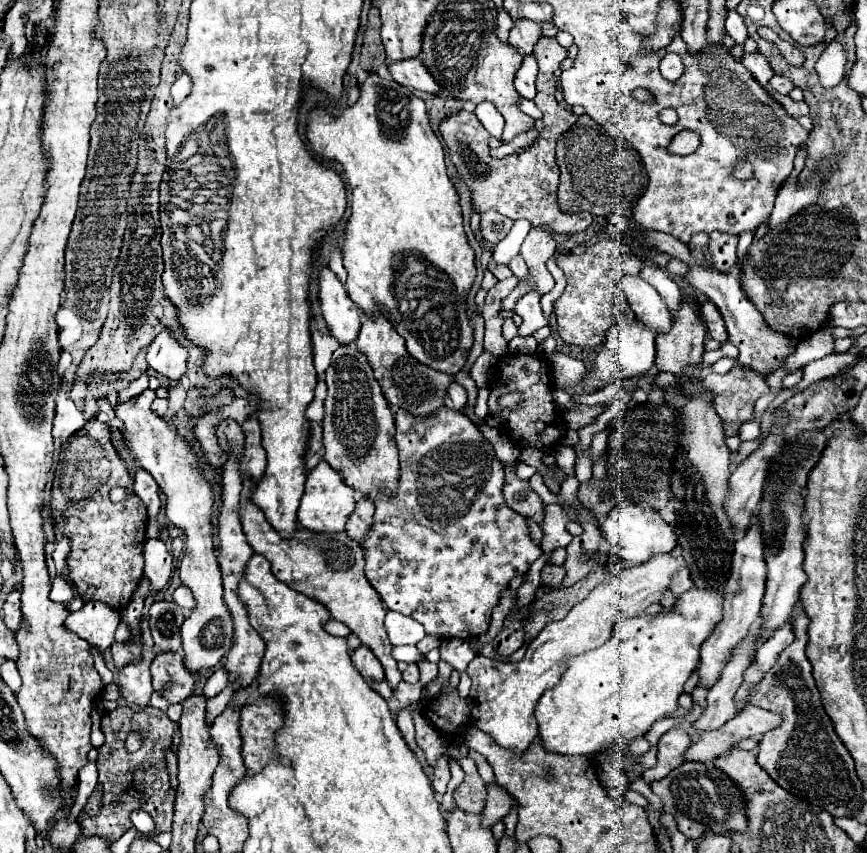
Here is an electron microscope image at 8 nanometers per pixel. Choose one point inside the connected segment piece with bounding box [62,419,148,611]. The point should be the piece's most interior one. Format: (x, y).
(106, 538)

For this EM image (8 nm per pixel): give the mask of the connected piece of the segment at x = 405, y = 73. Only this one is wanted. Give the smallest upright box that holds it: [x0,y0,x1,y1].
[388,59,440,95]

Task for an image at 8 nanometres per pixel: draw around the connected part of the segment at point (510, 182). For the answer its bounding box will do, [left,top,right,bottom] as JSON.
[440,37,592,233]

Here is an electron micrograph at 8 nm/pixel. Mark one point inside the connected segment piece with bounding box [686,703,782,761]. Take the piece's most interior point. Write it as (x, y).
(752, 721)

